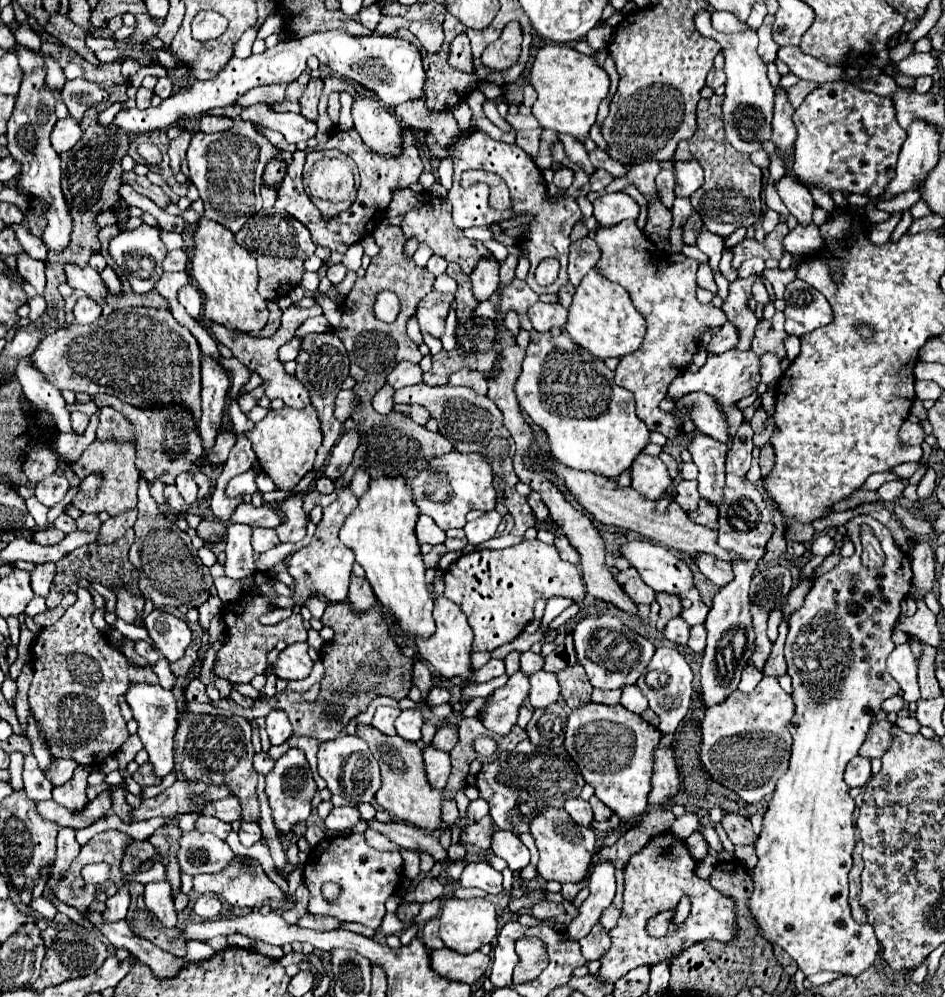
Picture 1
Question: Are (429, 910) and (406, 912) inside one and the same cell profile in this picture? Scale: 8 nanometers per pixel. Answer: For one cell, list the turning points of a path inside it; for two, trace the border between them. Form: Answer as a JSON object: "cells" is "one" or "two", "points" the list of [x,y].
{"cells":"two","points":[[408,924],[411,923],[413,919],[420,913],[421,905]]}

